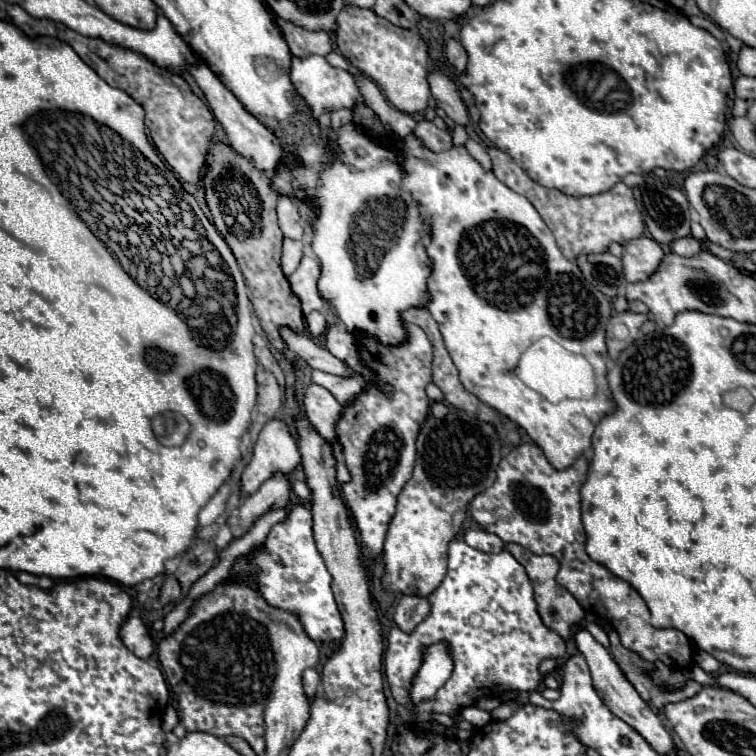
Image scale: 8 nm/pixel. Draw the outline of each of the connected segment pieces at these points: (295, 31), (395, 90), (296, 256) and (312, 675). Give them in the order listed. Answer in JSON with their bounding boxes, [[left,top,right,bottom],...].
[[275,15,331,57],[335,5,431,115],[281,238,303,277],[303,669,319,699]]

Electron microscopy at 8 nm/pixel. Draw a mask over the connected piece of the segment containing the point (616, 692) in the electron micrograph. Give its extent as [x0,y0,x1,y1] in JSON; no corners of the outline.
[573,627,673,755]

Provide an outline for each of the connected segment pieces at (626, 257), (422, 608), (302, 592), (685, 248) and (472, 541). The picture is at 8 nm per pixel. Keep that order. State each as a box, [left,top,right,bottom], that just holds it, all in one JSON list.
[[621,237,665,283],[395,595,429,633],[231,505,345,639],[671,237,701,257],[465,529,503,553]]

